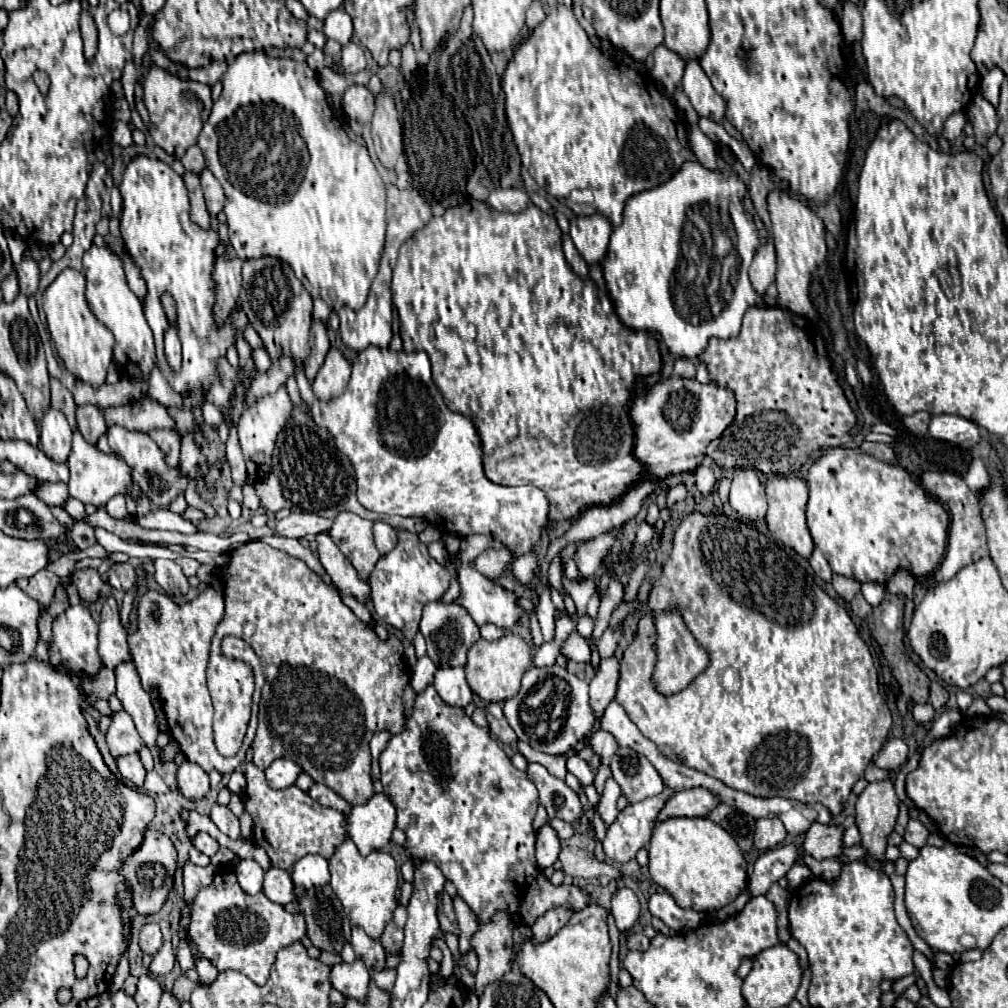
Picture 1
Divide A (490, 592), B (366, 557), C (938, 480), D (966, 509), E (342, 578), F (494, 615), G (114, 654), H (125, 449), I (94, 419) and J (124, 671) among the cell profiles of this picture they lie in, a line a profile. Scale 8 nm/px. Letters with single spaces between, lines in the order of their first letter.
A F
B
C D
E
G
H
I
J

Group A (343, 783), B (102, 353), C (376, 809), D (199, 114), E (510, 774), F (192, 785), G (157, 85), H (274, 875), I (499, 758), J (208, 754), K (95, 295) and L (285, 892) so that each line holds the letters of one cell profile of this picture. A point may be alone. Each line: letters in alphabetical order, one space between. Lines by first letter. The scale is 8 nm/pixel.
A
B
C
D G
E I
F
H L
J
K

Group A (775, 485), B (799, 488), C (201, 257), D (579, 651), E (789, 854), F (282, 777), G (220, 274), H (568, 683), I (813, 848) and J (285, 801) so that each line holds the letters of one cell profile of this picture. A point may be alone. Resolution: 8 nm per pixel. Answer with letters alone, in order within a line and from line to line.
A B
C
D
E
F
G
H
I
J

